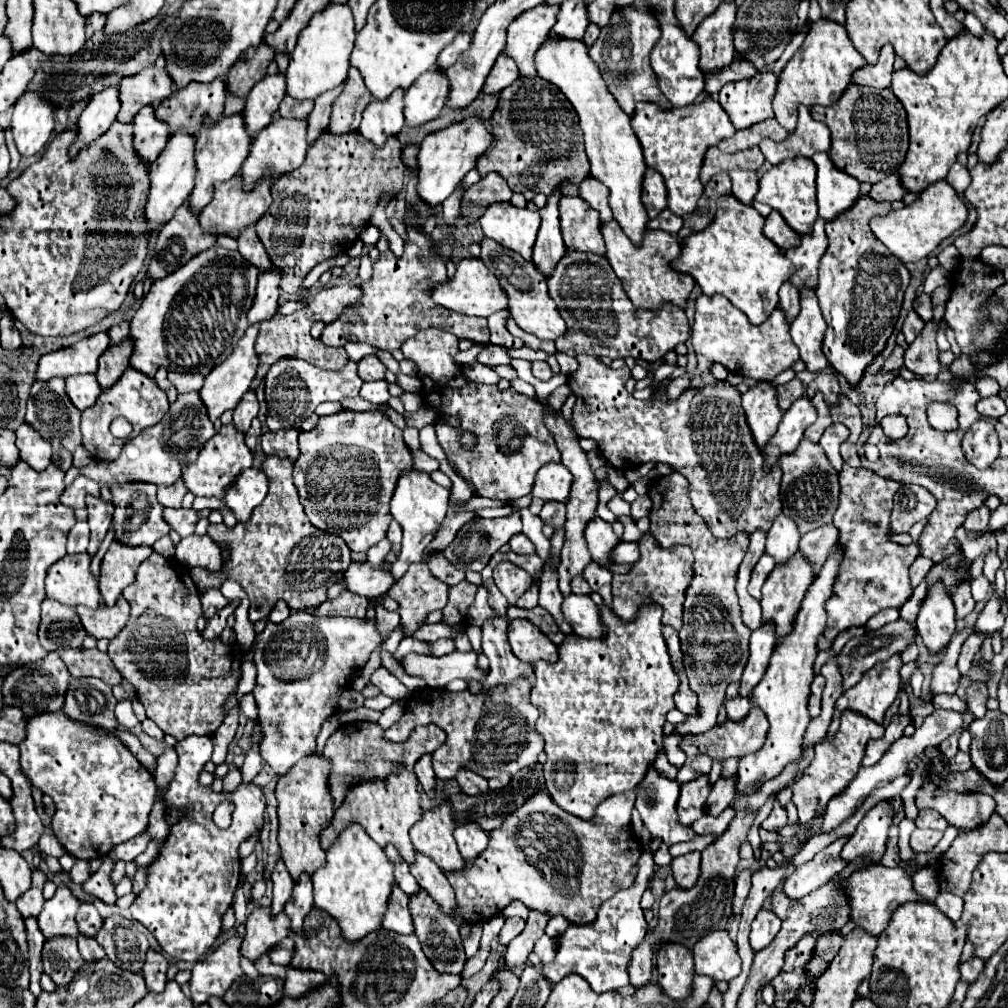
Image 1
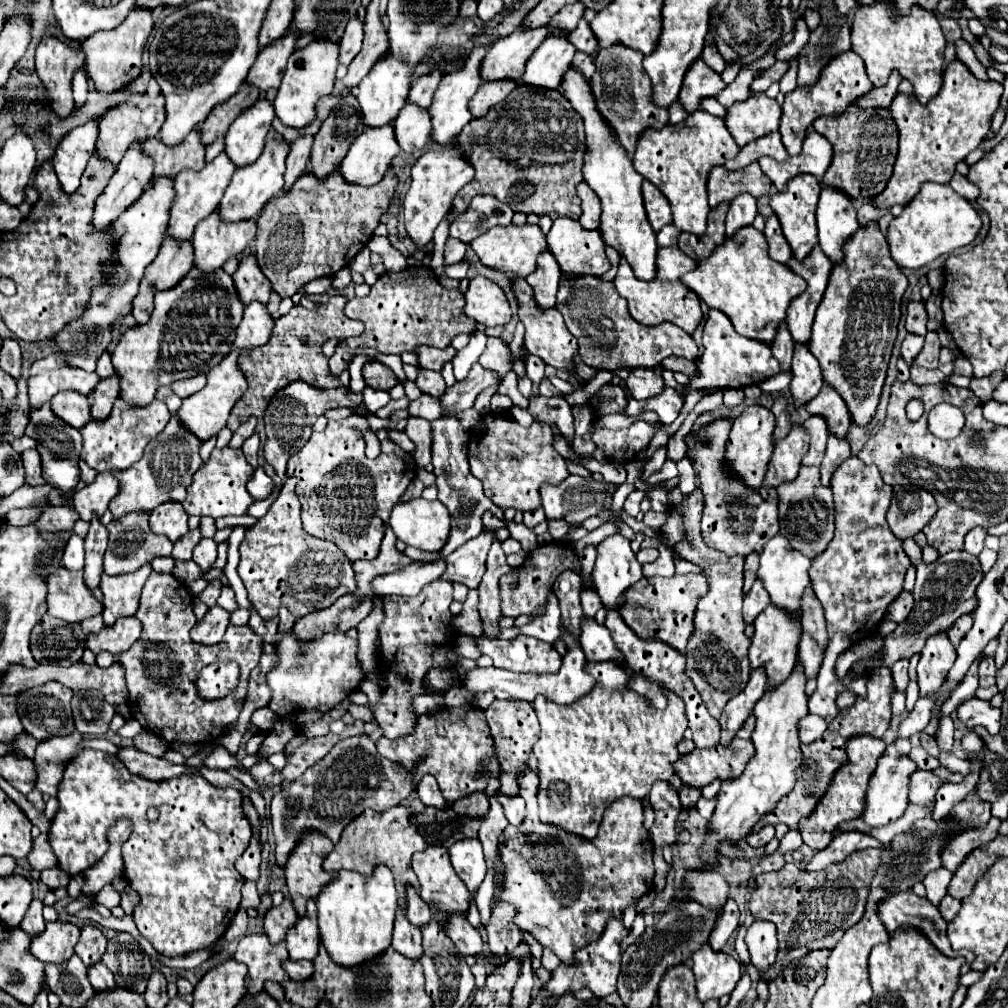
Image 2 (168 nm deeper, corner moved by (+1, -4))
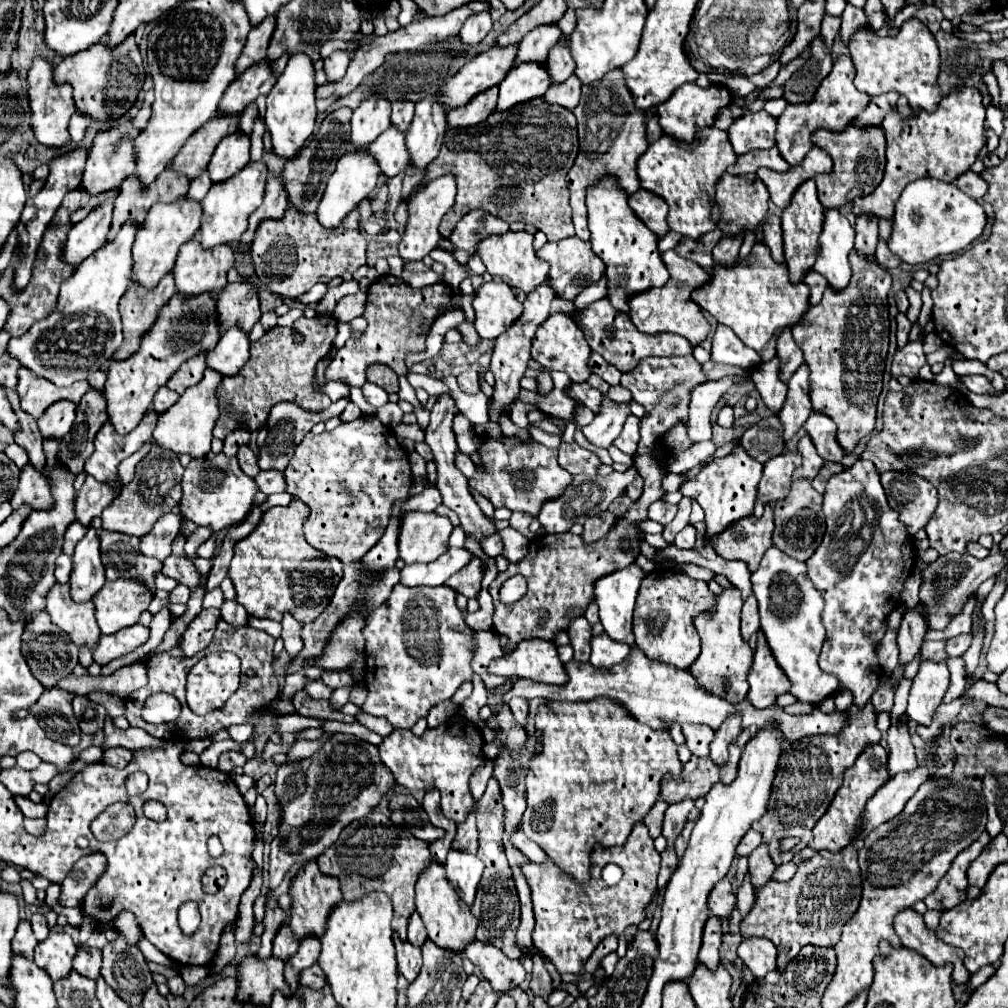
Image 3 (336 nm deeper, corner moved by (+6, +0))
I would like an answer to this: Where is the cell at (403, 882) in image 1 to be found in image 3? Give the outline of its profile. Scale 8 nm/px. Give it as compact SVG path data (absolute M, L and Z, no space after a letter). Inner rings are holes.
M415 911L411 917L409 917L409 929L407 929L407 939L413 943L413 945L423 945L423 941L427 939L427 931L425 931L425 925L419 917L419 913Z

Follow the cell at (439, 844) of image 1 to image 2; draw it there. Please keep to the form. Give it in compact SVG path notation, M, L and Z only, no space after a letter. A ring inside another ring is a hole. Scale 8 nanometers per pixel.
M432 845L426 851L420 851L412 857L412 869L418 875L420 881L420 897L424 899L424 903L432 909L436 909L438 913L434 915L436 923L444 929L446 921L452 915L468 915L468 901L470 901L470 893L466 889L466 885L460 881L460 877L454 873L454 867L450 863L450 855L448 849L442 845Z

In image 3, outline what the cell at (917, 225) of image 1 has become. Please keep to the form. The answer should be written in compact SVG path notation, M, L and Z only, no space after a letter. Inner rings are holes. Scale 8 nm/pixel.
M917 179L909 183L895 207L893 231L887 241L891 253L895 253L903 263L921 265L939 255L959 253L971 245L985 227L983 207L967 197L953 183L943 183L937 179Z

